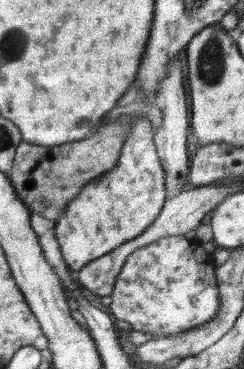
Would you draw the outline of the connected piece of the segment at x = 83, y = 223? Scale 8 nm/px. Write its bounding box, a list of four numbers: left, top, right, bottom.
[54,116,166,271]

